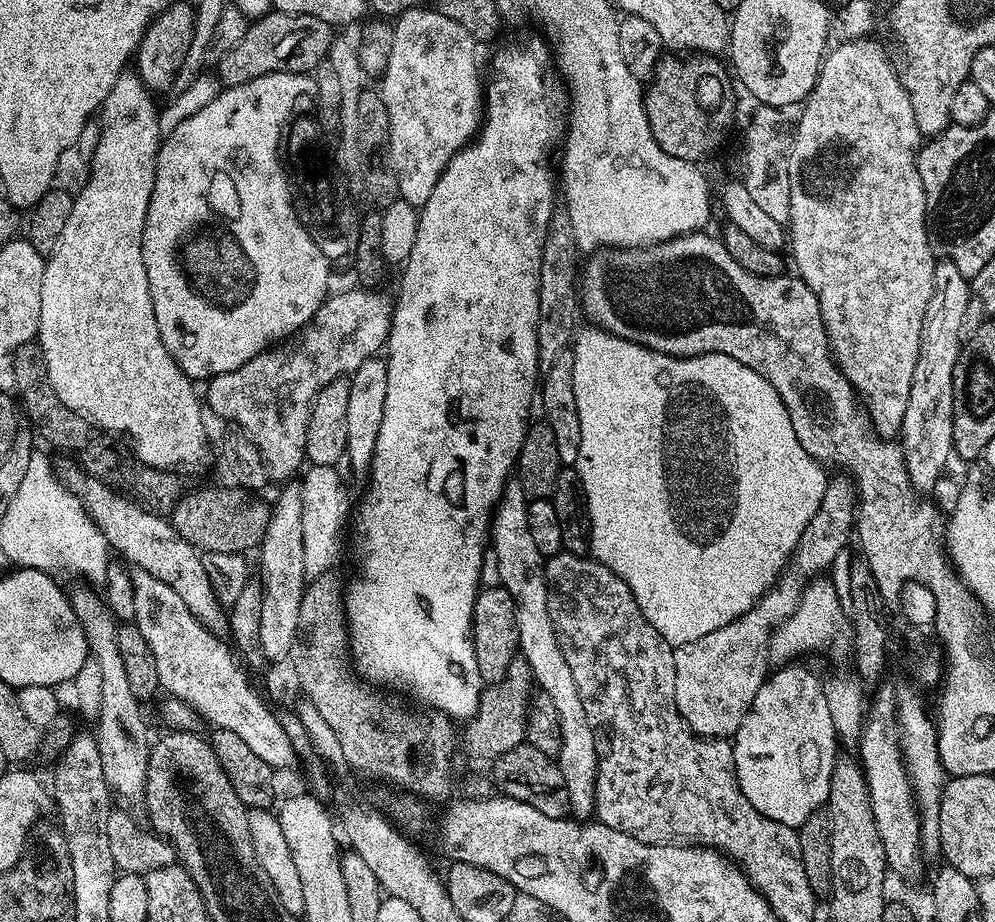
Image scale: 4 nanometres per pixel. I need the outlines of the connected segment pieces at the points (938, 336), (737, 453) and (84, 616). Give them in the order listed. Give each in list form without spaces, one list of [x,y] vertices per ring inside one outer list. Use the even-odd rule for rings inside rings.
[[[941,259],[934,270],[934,290],[930,294],[930,302],[926,306],[926,318],[922,322],[922,338],[918,366],[914,366],[914,382],[910,382],[910,402],[906,402],[906,414],[902,418],[902,426],[898,433],[904,450],[906,470],[910,474],[910,482],[921,494],[928,491],[940,480],[948,459],[953,459],[952,451],[952,419],[954,418],[954,366],[960,357],[962,347],[962,322],[966,318],[968,305],[969,277],[963,276],[954,266],[954,262]]]
[[[588,326],[585,332],[584,329],[577,331],[570,348],[570,363],[574,374],[574,402],[578,402],[578,422],[582,426],[582,446],[578,446],[574,467],[580,475],[588,522],[592,526],[591,555],[630,586],[650,626],[654,626],[673,649],[694,642],[710,634],[710,630],[718,630],[747,614],[788,567],[810,518],[814,518],[820,509],[830,479],[829,473],[824,473],[827,472],[825,465],[815,460],[802,448],[802,442],[798,442],[798,434],[794,434],[790,414],[778,390],[774,390],[762,374],[743,367],[726,354],[667,356],[595,326]]]
[[[80,590],[71,595],[72,609],[83,628],[84,637],[91,659],[98,662],[102,675],[101,710],[96,717],[96,749],[102,761],[104,781],[117,796],[143,795],[145,776],[148,773],[151,739],[148,740],[146,724],[140,708],[141,701],[134,698],[130,687],[129,675],[126,672],[124,656],[121,653],[120,641],[117,638],[117,623],[115,617],[107,611],[103,599],[93,596],[86,590]]]

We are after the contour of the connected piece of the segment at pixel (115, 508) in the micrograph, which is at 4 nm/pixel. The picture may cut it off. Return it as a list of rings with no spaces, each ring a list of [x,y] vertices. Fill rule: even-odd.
[[[80,466],[66,469],[62,479],[105,535],[109,549],[116,551],[117,548],[129,565],[146,570],[146,574],[154,574],[158,582],[166,582],[166,586],[186,602],[190,614],[194,614],[209,632],[221,638],[229,635],[229,613],[210,586],[203,555],[173,528],[171,519],[152,513],[123,491],[120,492],[125,497],[115,492],[117,489],[111,483],[89,476]]]

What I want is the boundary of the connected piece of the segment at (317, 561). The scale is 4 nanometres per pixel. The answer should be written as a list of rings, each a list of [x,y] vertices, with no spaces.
[[[309,465],[300,480],[303,490],[302,504],[302,542],[305,543],[305,571],[307,581],[331,573],[340,558],[342,546],[340,536],[344,520],[350,514],[348,488],[335,465]]]

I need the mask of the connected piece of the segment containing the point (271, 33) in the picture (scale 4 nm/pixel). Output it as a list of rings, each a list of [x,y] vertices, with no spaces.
[[[271,10],[262,17],[253,19],[246,34],[237,45],[233,46],[218,63],[218,79],[224,88],[233,88],[242,82],[262,78],[267,72],[302,72],[311,73],[321,63],[327,61],[328,52],[324,48],[300,48],[302,28],[308,32],[316,30],[318,18],[309,16],[291,16],[285,12]]]

